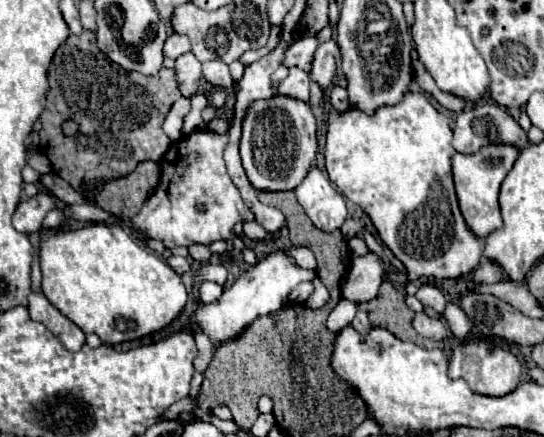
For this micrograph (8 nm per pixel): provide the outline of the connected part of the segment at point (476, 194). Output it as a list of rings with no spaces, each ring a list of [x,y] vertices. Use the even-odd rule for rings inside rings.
[[[488,144],[474,154],[452,156],[452,174],[454,174],[460,210],[470,230],[480,238],[488,236],[492,230],[498,230],[502,226],[500,204],[498,204],[500,184],[506,178],[506,174],[512,170],[518,156],[520,156],[520,150],[512,144]]]

